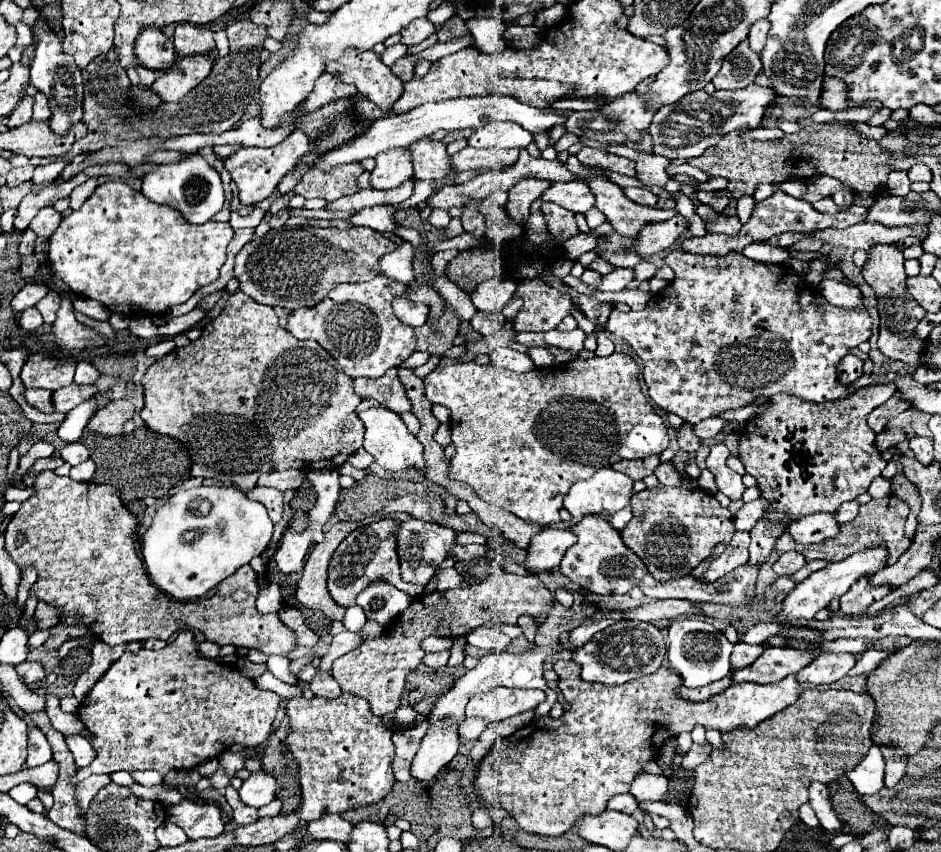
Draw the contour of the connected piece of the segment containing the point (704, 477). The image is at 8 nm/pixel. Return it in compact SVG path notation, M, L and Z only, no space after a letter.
M708 469L702 470L697 482L698 486L708 494L715 495L718 492L715 478Z

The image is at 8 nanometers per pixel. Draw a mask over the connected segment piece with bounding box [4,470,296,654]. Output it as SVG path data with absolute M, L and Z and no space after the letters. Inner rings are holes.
M44 470L36 474L34 496L22 502L20 510L14 514L10 524L6 526L6 552L10 558L24 570L28 566L38 570L38 580L30 588L30 596L54 606L60 610L60 622L66 620L70 612L80 614L76 626L86 628L94 638L106 642L108 646L118 646L126 642L144 642L150 638L168 640L178 630L200 630L206 640L216 642L220 646L234 644L240 648L258 648L266 654L286 654L296 646L294 632L286 628L276 614L258 614L256 610L256 572L246 564L238 568L232 576L222 580L216 586L216 592L210 598L180 602L164 592L160 592L148 578L146 568L138 556L140 540L138 540L138 516L132 514L120 500L116 488L94 482L76 482L70 476L58 476L54 470ZM24 532L26 542L22 546L16 544L16 534ZM100 550L98 558L92 558L92 552ZM244 588L248 592L246 600L234 600L234 592Z

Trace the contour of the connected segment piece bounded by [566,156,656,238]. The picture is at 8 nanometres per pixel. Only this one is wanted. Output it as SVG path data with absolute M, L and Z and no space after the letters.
M569 156L566 166L578 178L586 180L596 196L596 208L612 222L614 230L622 236L636 238L648 222L656 222L656 210L630 202L622 188L600 174L590 174L588 168L578 164L576 156Z

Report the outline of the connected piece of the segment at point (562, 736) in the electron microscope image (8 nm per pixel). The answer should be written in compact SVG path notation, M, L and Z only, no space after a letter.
M558 660L554 664L554 670L560 676L560 690L564 692L570 708L558 720L550 716L540 718L518 730L516 734L500 738L490 754L480 762L476 776L476 792L484 800L494 804L496 808L508 810L522 830L542 836L562 836L562 832L576 828L578 816L604 812L606 802L612 796L630 790L632 778L642 772L640 762L652 760L666 738L677 737L684 730L692 730L696 722L706 728L716 728L720 732L730 732L738 726L754 728L758 722L794 704L802 694L802 684L796 682L796 676L786 676L784 680L774 684L732 684L726 692L696 704L674 696L674 690L682 685L682 679L666 666L638 680L630 680L622 686L586 682L578 674L578 664L570 660Z

